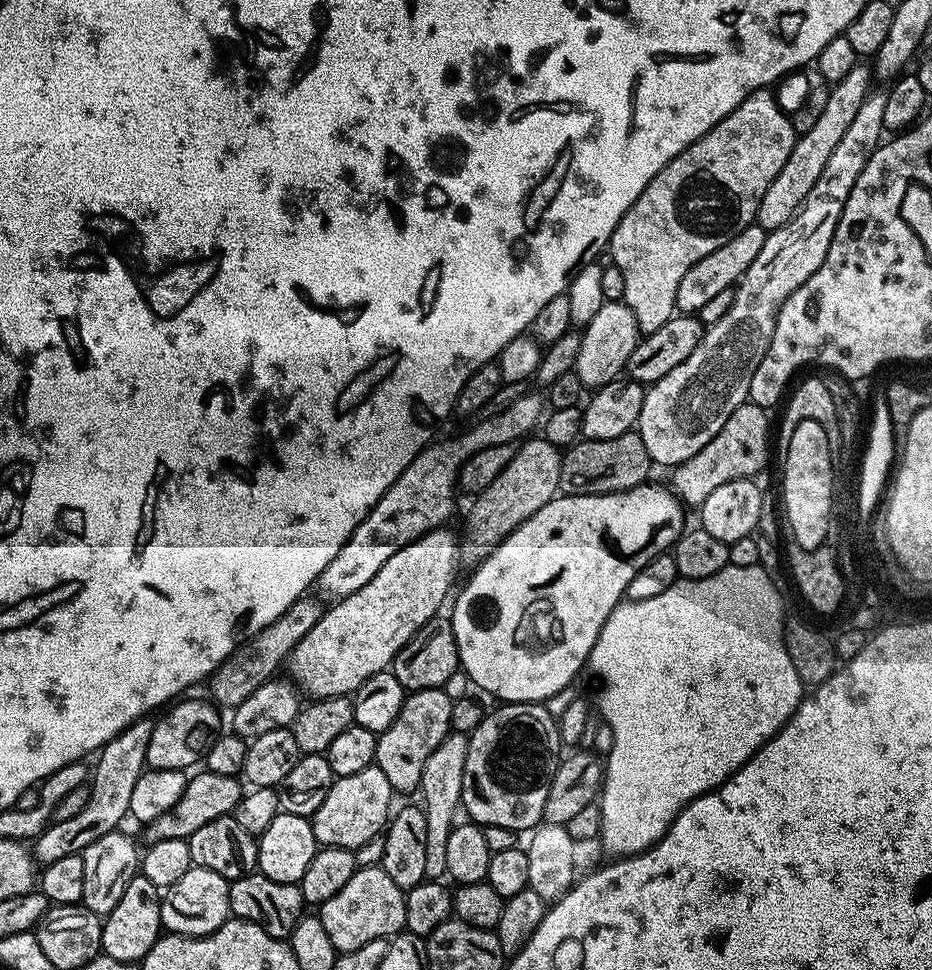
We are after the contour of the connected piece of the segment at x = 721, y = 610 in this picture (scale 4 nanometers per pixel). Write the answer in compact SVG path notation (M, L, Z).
M729 563L722 570L718 570L718 574L710 574L710 578L677 578L655 598L625 599L612 611L610 618L606 618L598 634L598 642L594 642L590 650L586 668L589 673L592 671L592 676L596 679L596 704L604 715L601 716L603 723L608 724L614 734L614 746L606 754L598 805L600 804L600 836L610 851L617 852L617 857L635 856L638 850L647 850L657 844L681 808L685 808L694 798L714 792L721 784L725 784L767 740L772 739L783 728L804 699L806 686L798 678L798 670L794 670L794 662L790 662L788 647L784 644L786 619L779 606L783 602L781 589L777 581L772 579L759 564L734 566Z

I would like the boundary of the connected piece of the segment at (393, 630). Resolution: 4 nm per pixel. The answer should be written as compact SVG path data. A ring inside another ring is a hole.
M438 527L402 546L362 590L354 590L354 594L325 607L322 618L314 622L314 630L296 643L286 661L287 675L305 697L312 700L351 697L366 678L385 671L398 650L443 609L440 607L448 591L449 596L453 591L456 563L462 560L457 533L455 536L448 530Z

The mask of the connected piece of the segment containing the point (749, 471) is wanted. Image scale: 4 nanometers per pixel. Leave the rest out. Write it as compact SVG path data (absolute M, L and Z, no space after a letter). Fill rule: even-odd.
M745 402L726 418L726 426L686 462L671 469L670 487L680 503L685 506L699 506L717 486L726 482L759 477L759 472L768 464L768 416L765 409L751 402Z

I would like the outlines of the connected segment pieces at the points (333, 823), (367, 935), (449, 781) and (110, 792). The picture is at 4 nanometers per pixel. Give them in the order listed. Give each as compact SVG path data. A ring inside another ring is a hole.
M378 767L358 770L358 774L335 777L316 813L310 817L317 845L325 848L361 848L385 831L393 811L394 790Z
M383 866L357 867L350 882L346 882L346 886L342 886L342 890L338 890L338 894L334 894L334 898L326 898L326 902L319 905L318 915L322 922L322 930L326 930L326 938L330 938L330 942L334 942L337 953L353 952L358 950L358 946L366 946L366 942L383 940L403 933L406 922L404 894L405 889L400 888L398 882L394 882L394 878L390 878L390 874L386 874Z
M456 730L449 731L434 754L426 758L426 766L422 770L418 792L419 795L424 795L422 807L426 814L426 877L429 880L439 881L446 873L446 838L452 833L457 819L456 808L458 812L461 807L462 774L467 749L468 736Z
M151 719L136 720L130 727L127 727L126 730L112 738L110 742L103 745L97 755L96 764L93 763L92 766L88 784L90 794L84 808L71 818L49 823L48 827L39 836L35 837L34 856L41 865L47 866L58 862L58 858L79 855L83 853L86 846L90 846L92 842L97 841L103 834L115 831L121 825L119 823L124 816L126 818L129 815L131 792L134 790L134 785L138 782L142 772L145 771L146 748L149 745L152 732L153 721Z

